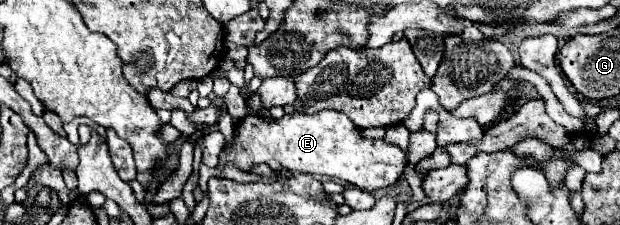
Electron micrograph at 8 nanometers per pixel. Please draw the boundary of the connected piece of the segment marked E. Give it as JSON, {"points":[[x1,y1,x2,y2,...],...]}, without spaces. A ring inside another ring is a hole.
{"points":[[320,110,314,116,308,114,284,114,280,120,268,120,256,114,242,118,234,130,234,142,220,154,220,166,234,162,244,172,250,172,254,164,276,160,288,172,306,172,314,176,330,176,348,182,360,190,372,192,398,182,408,166,408,154,386,140,370,140,360,134,360,128,344,114,336,110]]}

